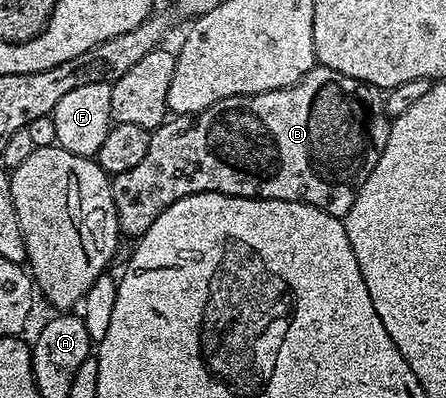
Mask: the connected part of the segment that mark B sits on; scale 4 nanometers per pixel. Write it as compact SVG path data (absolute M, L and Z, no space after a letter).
M315 67L309 69L299 81L283 89L253 93L252 95L236 95L228 99L220 99L216 103L212 103L212 107L199 113L171 116L159 129L151 132L148 151L144 154L143 161L129 171L113 174L110 186L112 187L112 199L116 203L119 230L125 236L127 233L131 239L137 239L142 236L144 231L148 231L148 227L152 227L152 223L156 223L156 219L164 210L172 207L172 203L176 203L188 195L200 195L201 193L223 193L229 197L253 197L260 201L299 201L305 205L315 205L317 209L333 217L345 218L360 187L366 182L372 167L378 161L380 152L379 146L377 144L374 146L374 141L370 138L370 125L366 122L366 109L362 106L361 91L363 92L356 79L352 79L348 75L340 75L340 71Z

